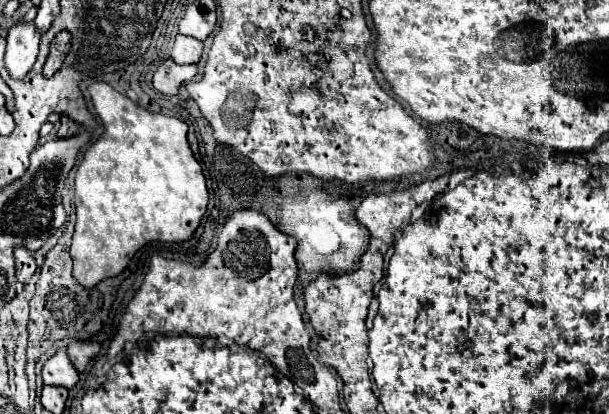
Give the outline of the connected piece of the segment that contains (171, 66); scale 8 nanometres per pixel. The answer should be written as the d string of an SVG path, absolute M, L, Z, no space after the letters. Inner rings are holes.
M171 58L165 60L157 72L153 74L153 86L155 90L159 90L161 94L167 96L177 96L179 94L179 86L185 82L191 82L197 76L197 66L189 64L189 66L179 66L175 64Z

